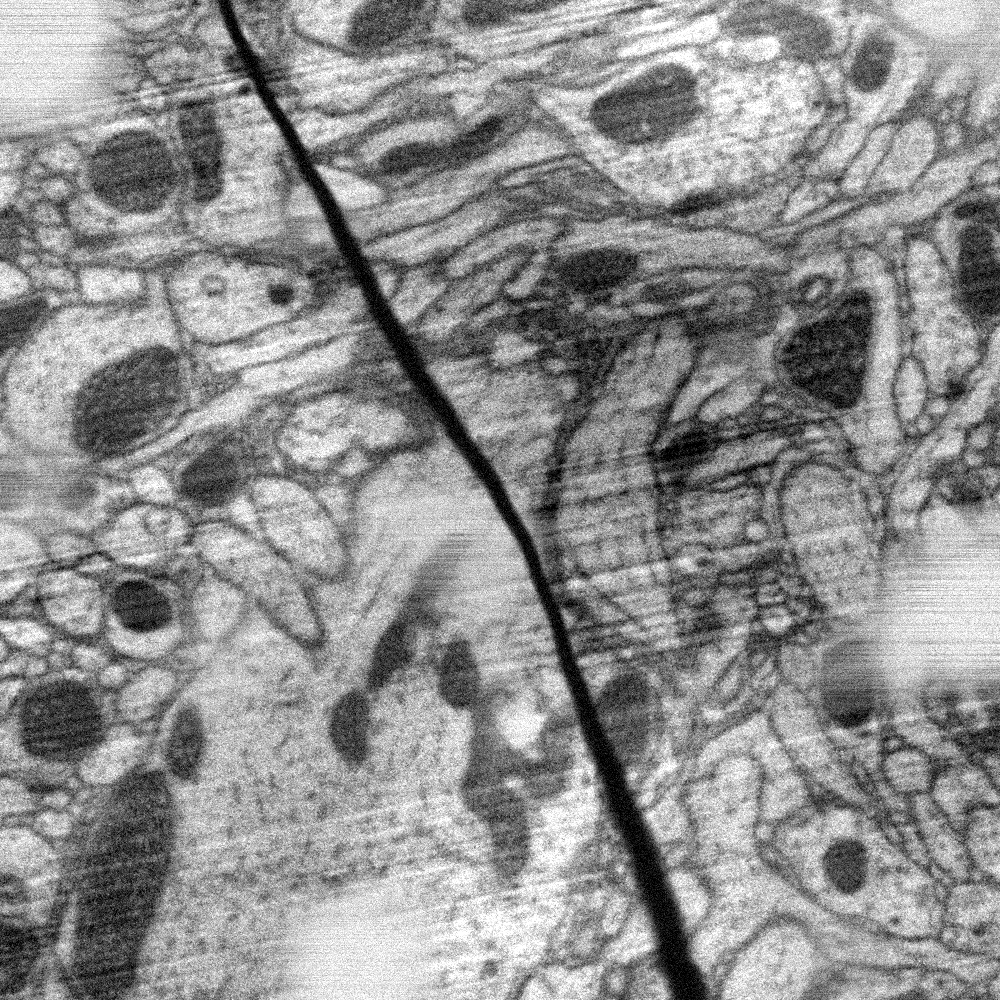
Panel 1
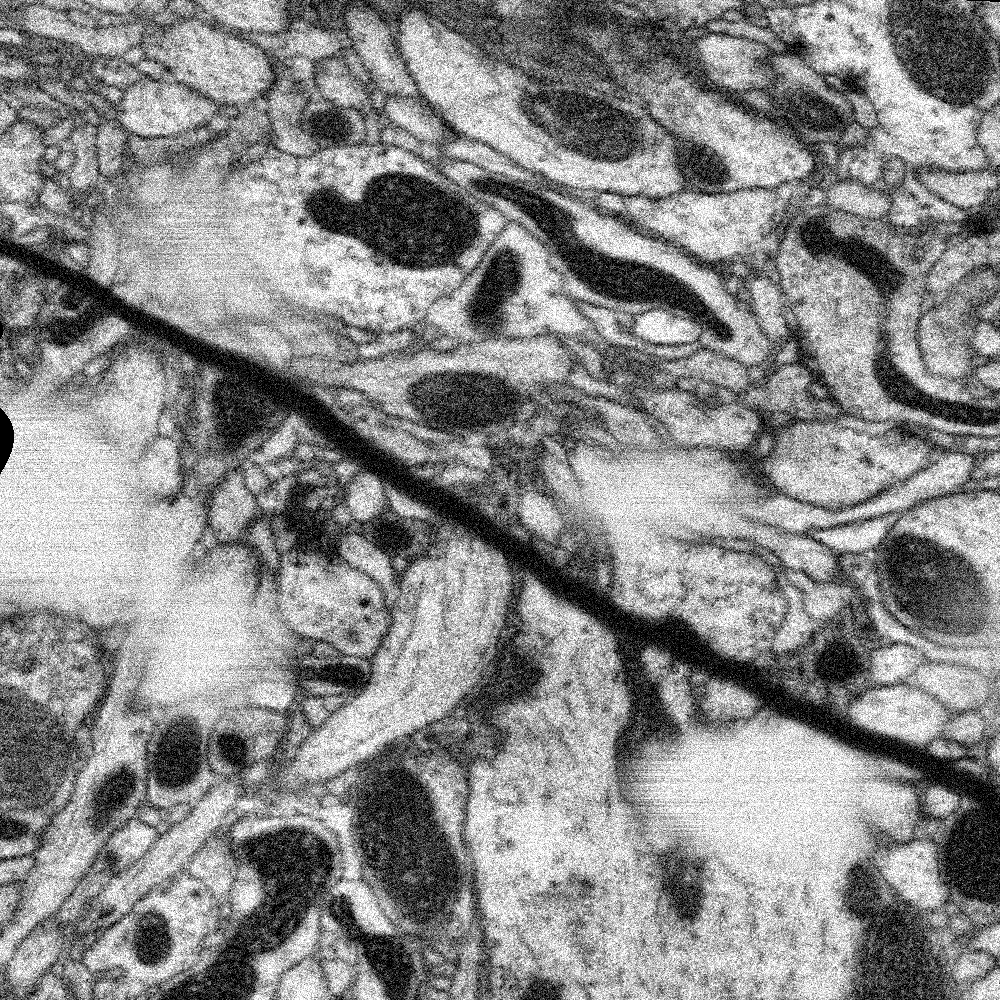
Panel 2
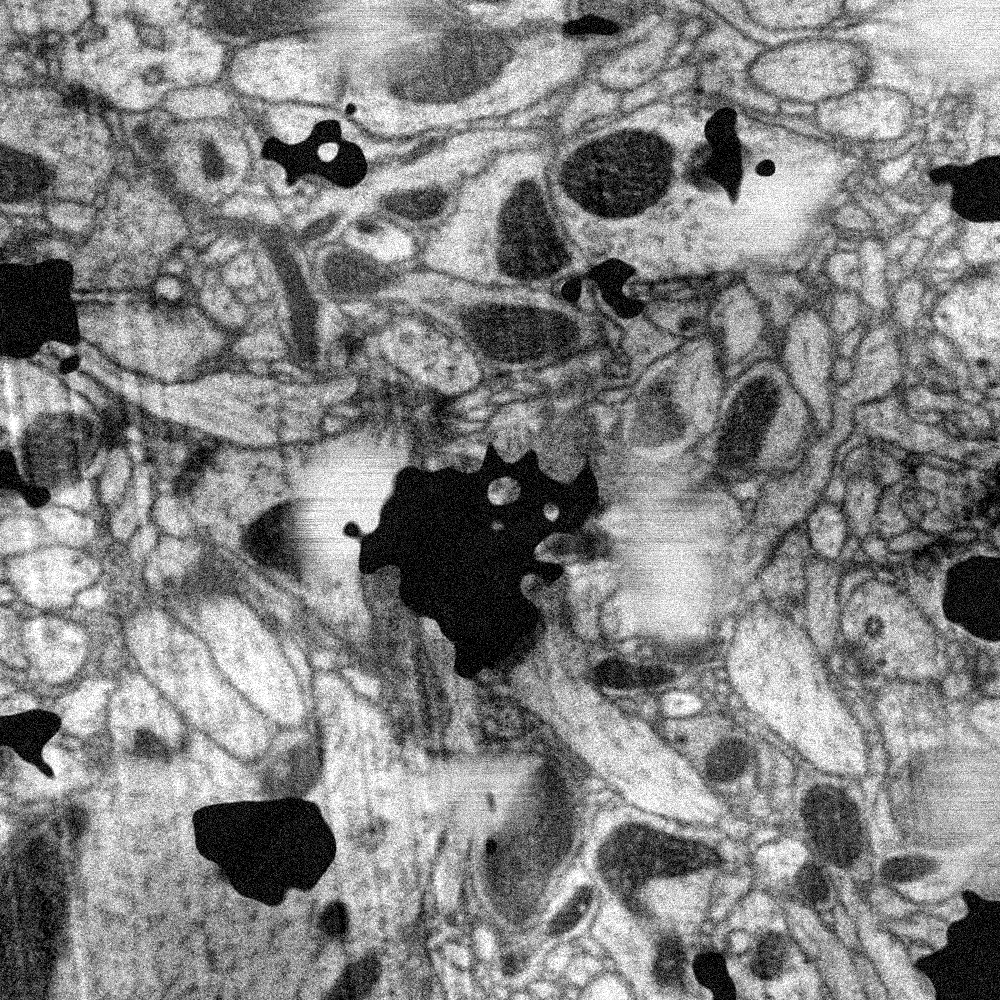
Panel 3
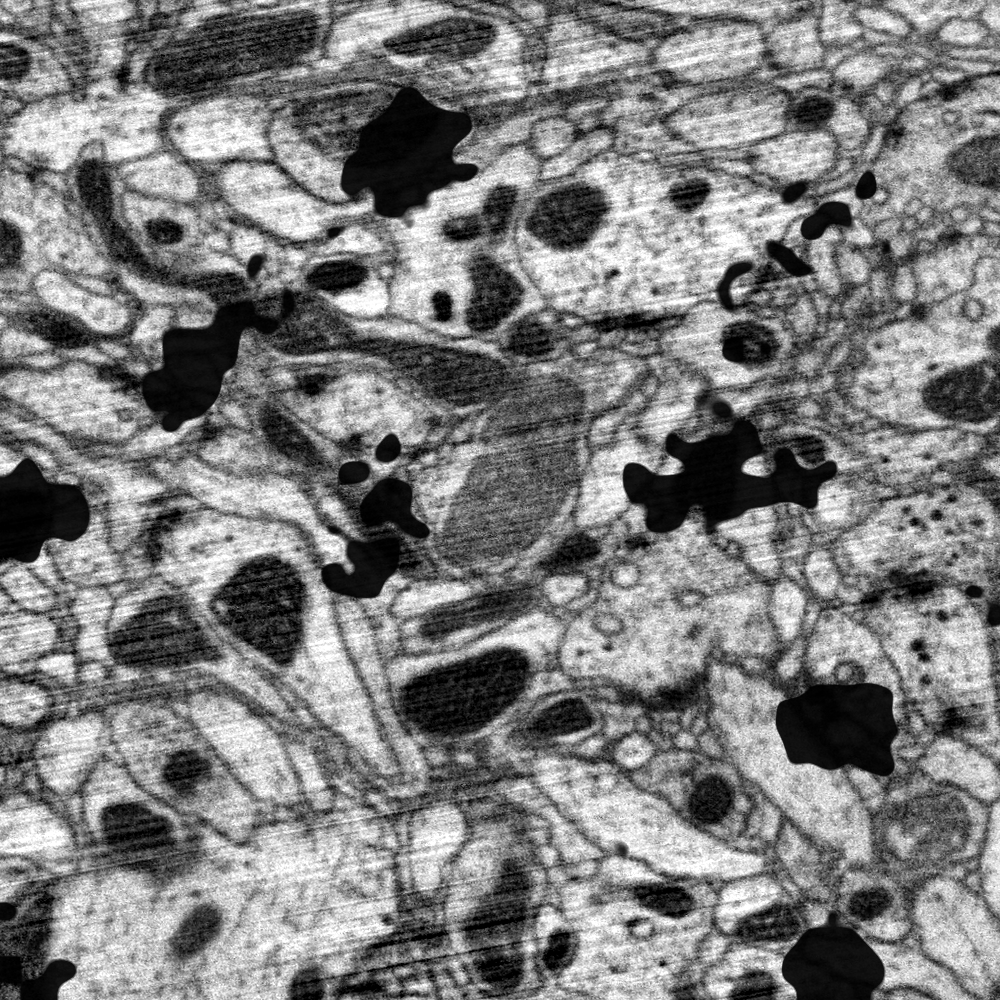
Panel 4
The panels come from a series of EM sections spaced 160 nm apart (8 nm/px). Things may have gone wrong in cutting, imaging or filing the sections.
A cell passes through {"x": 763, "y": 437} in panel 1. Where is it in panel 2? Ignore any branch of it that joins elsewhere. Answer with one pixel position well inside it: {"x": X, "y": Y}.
{"x": 359, "y": 553}

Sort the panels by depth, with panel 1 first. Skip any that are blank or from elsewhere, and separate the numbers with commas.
1, 2, 3, 4

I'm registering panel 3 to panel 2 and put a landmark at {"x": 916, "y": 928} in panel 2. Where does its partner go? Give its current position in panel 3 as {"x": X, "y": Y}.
{"x": 20, "y": 829}

